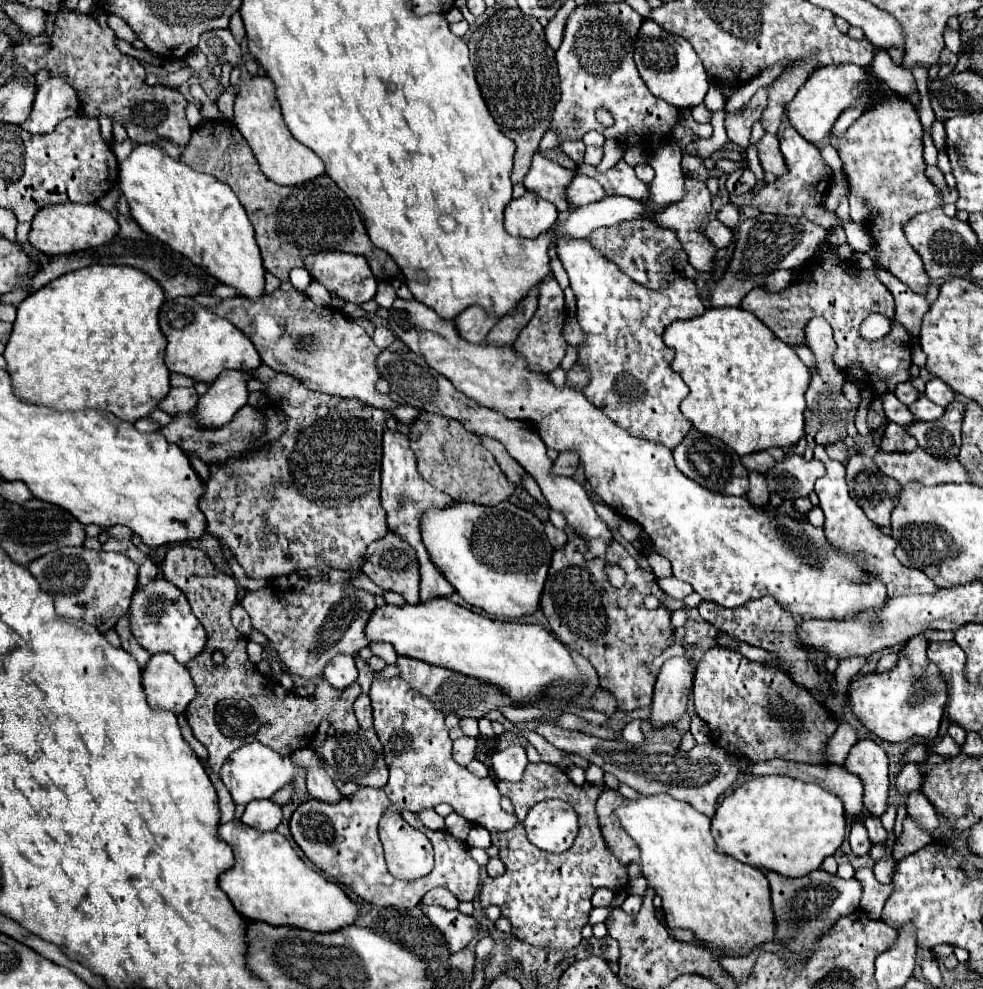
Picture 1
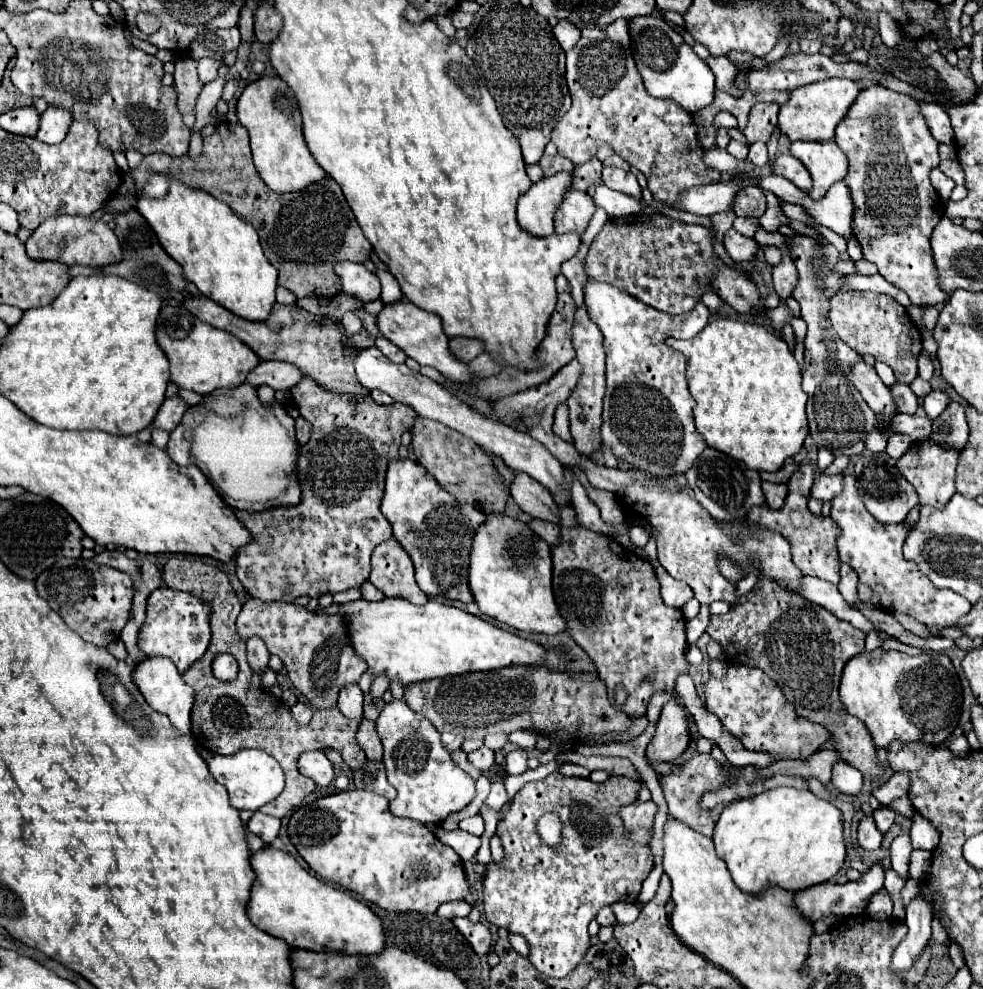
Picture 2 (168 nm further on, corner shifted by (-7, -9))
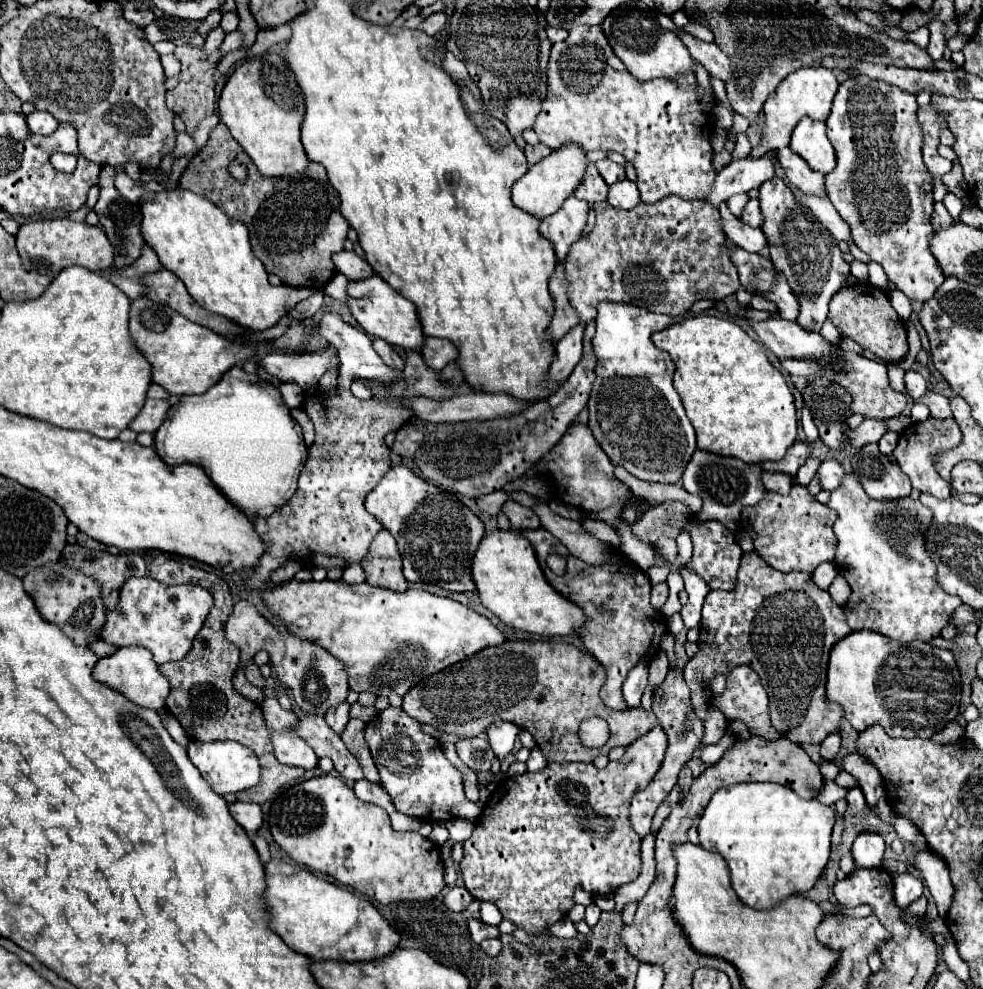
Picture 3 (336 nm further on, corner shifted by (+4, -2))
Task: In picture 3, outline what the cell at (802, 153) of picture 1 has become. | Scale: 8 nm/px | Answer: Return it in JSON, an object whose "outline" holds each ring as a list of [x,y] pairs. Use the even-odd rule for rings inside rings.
{"outline":[[[801,120],[793,134],[791,134],[791,144],[789,148],[799,154],[811,170],[829,174],[835,168],[835,148],[829,142],[825,134],[825,124],[815,122],[815,120]]]}

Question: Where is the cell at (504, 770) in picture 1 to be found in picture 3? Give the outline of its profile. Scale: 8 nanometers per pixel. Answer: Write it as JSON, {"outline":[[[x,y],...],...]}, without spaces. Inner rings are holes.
{"outline":[[[497,722],[497,724],[491,724],[487,728],[489,744],[491,744],[491,748],[493,748],[497,758],[503,758],[503,756],[513,752],[513,742],[515,742],[517,734],[519,734],[519,728],[515,724]]]}

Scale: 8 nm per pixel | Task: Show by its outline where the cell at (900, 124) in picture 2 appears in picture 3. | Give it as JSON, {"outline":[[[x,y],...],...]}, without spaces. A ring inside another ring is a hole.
{"outline":[[[851,76],[849,80],[845,80],[837,94],[835,94],[835,100],[833,100],[833,110],[827,118],[827,136],[835,148],[835,154],[837,154],[837,168],[833,172],[829,172],[825,176],[825,188],[827,188],[827,194],[833,202],[833,206],[837,208],[839,216],[849,224],[851,228],[851,236],[853,236],[853,242],[877,264],[883,266],[889,282],[893,282],[897,286],[897,290],[901,290],[909,300],[929,300],[937,288],[943,284],[945,276],[941,276],[941,268],[937,268],[937,262],[933,260],[933,254],[929,252],[929,236],[931,236],[931,214],[933,214],[933,192],[931,192],[931,180],[929,180],[929,172],[923,164],[923,154],[921,154],[921,146],[923,146],[923,130],[921,126],[917,124],[917,102],[915,102],[915,96],[909,96],[907,92],[901,92],[899,88],[893,88],[885,82],[879,82],[879,80],[869,80],[867,76]]]}

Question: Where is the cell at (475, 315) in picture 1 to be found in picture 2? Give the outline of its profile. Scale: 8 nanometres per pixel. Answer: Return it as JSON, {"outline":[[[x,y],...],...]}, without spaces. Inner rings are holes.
{"outline":[[[456,337],[456,339],[450,339],[450,351],[458,361],[470,363],[474,357],[478,357],[484,351],[484,345],[478,339]]]}

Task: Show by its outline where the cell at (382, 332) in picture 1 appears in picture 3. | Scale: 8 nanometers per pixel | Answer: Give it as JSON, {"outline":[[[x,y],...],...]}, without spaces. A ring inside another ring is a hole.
{"outline":[[[373,338],[373,348],[375,348],[375,352],[383,358],[383,362],[387,364],[387,366],[391,366],[391,368],[397,368],[397,370],[403,370],[403,358],[385,342],[385,340],[381,340],[381,338]]]}

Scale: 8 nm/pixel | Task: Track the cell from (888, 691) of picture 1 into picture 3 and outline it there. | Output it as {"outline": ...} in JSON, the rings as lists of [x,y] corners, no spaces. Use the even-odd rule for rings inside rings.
{"outline":[[[851,632],[845,640],[833,646],[829,670],[827,670],[827,698],[837,702],[845,710],[845,718],[857,732],[865,732],[869,726],[883,726],[889,736],[903,738],[931,738],[955,720],[961,700],[961,678],[955,666],[955,658],[949,650],[933,648],[927,642],[893,642],[879,632]]]}

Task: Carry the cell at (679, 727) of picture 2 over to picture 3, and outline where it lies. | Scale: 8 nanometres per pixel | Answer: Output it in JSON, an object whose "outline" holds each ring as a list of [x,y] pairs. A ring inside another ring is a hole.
{"outline":[[[657,724],[655,728],[651,728],[647,734],[643,734],[641,738],[637,738],[633,744],[627,746],[623,758],[619,762],[609,762],[603,770],[597,770],[593,764],[585,764],[585,762],[563,762],[563,764],[547,764],[543,770],[531,774],[531,772],[525,772],[521,776],[511,776],[507,778],[495,792],[493,796],[489,798],[489,802],[485,804],[481,816],[477,818],[475,822],[475,830],[471,834],[471,838],[463,844],[465,846],[465,856],[459,864],[461,868],[461,876],[463,876],[463,882],[465,882],[465,888],[477,898],[477,900],[485,900],[485,902],[493,902],[503,918],[511,920],[517,928],[525,930],[529,936],[533,936],[533,942],[531,946],[541,950],[547,946],[547,942],[551,940],[551,932],[549,928],[563,920],[569,910],[575,906],[575,888],[583,888],[585,892],[589,894],[595,894],[595,896],[605,896],[605,894],[615,894],[615,890],[619,890],[621,886],[633,882],[637,876],[639,876],[639,870],[641,870],[641,838],[633,832],[631,824],[629,824],[629,818],[627,818],[627,810],[629,810],[629,800],[633,796],[633,792],[645,788],[657,774],[657,770],[661,768],[661,762],[663,762],[663,756],[665,756],[665,750],[667,750],[667,736],[663,732],[663,728]]]}

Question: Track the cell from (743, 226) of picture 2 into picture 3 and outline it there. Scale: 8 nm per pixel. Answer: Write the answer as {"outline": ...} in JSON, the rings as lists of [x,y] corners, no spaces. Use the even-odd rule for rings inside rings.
{"outline":[[[751,198],[747,202],[743,214],[741,214],[741,222],[757,228],[757,226],[761,226],[761,220],[763,220],[763,216],[761,216],[761,210],[759,210],[759,198]]]}

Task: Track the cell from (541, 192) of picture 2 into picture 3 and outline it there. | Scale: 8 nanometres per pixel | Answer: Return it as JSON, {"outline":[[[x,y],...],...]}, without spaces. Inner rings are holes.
{"outline":[[[573,144],[571,146],[565,146],[565,148],[559,148],[559,150],[553,150],[547,158],[543,158],[535,166],[531,166],[527,170],[527,174],[513,184],[513,190],[511,190],[513,204],[517,208],[525,210],[527,214],[533,214],[539,220],[551,216],[553,212],[557,212],[561,208],[561,204],[565,202],[565,198],[569,194],[573,194],[573,190],[581,182],[581,176],[585,174],[587,162],[589,160],[581,152],[581,148],[577,148]]]}

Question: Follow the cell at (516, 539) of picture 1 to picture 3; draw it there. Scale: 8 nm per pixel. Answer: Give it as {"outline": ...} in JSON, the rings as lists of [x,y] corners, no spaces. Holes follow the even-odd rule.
{"outline":[[[497,528],[485,534],[473,556],[471,572],[481,604],[511,628],[539,636],[567,636],[575,632],[575,628],[581,628],[581,622],[585,622],[581,608],[575,608],[549,588],[549,582],[539,568],[535,550],[521,532]]]}

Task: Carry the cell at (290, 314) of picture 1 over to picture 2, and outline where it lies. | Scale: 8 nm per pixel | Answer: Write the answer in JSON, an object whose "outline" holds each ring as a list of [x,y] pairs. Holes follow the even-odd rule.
{"outline":[[[190,295],[188,299],[184,299],[182,305],[192,315],[196,315],[200,321],[238,337],[244,345],[248,345],[264,361],[292,363],[292,365],[300,367],[310,379],[314,379],[324,389],[334,391],[334,393],[350,393],[354,397],[358,397],[358,395],[366,397],[368,395],[368,389],[364,389],[354,375],[356,347],[352,347],[350,355],[344,355],[342,351],[346,347],[346,337],[344,337],[342,329],[326,317],[312,315],[312,313],[300,309],[298,305],[276,303],[268,321],[254,323],[254,321],[246,321],[246,319],[226,311],[222,305],[214,303],[208,297],[202,297],[202,295]]]}

